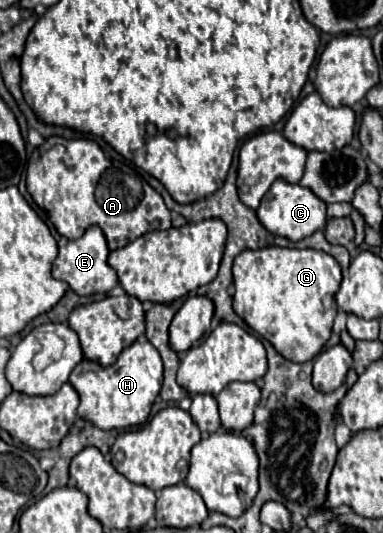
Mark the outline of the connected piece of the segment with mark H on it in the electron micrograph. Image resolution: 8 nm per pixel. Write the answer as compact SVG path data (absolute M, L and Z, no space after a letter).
M137 339L133 345L125 347L119 359L109 367L101 367L93 361L81 361L71 371L69 383L81 397L81 405L77 409L81 419L91 421L105 431L137 427L147 421L151 405L161 391L163 361L159 351L155 351L147 339Z

